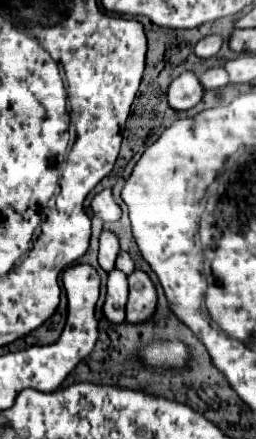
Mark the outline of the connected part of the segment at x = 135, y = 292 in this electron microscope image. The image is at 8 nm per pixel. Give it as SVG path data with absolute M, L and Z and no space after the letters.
M143 270L129 274L129 302L127 302L127 322L147 320L157 306L157 292L153 282Z

